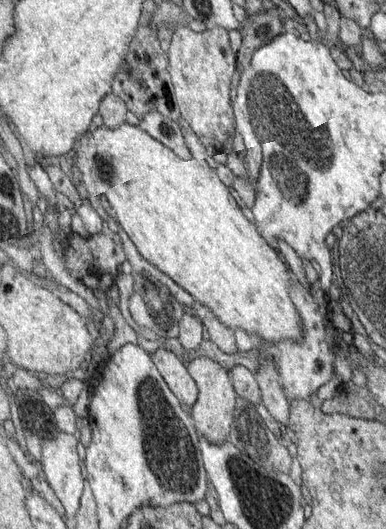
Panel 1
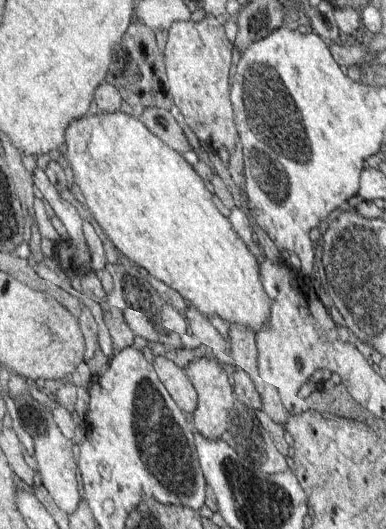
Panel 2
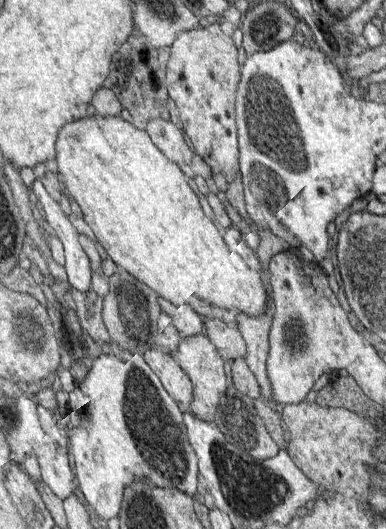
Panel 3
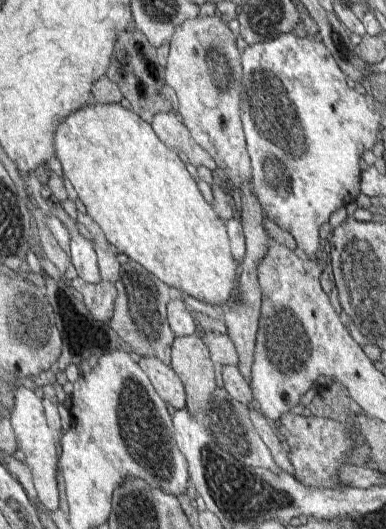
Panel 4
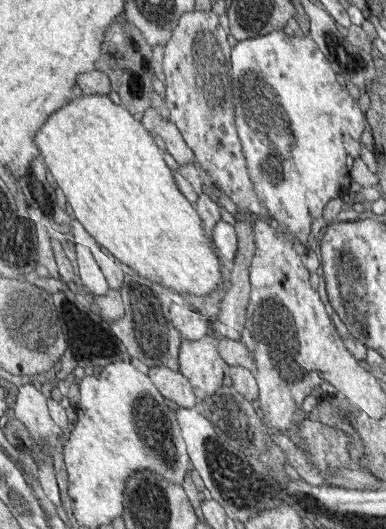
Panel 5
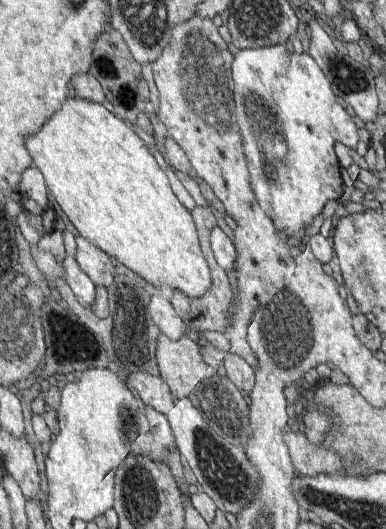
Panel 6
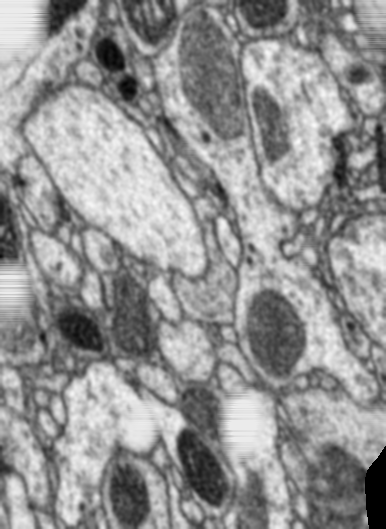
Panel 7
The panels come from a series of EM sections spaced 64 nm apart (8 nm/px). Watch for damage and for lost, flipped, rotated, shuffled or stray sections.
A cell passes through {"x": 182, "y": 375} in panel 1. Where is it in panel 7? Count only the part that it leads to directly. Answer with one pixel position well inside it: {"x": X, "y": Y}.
{"x": 158, "y": 380}

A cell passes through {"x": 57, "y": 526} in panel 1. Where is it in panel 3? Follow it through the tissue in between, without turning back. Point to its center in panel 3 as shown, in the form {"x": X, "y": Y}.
{"x": 20, "y": 484}

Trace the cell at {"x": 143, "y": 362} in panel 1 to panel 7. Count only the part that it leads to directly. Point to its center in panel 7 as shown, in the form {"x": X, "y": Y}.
{"x": 106, "y": 416}

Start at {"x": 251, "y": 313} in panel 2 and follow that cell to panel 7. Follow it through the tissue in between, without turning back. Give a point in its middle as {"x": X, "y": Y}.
{"x": 102, "y": 163}

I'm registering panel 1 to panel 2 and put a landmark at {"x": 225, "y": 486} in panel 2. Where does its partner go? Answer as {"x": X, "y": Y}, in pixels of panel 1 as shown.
{"x": 223, "y": 480}

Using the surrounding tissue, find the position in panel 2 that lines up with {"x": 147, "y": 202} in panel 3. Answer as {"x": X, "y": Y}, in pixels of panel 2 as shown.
{"x": 144, "y": 189}

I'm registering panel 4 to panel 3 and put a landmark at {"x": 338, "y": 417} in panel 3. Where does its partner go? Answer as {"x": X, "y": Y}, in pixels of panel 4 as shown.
{"x": 332, "y": 427}

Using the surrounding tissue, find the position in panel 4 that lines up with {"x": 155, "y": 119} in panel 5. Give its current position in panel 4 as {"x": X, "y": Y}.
{"x": 162, "y": 121}

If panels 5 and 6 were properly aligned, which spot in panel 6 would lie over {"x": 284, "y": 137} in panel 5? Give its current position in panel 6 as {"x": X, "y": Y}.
{"x": 283, "y": 147}

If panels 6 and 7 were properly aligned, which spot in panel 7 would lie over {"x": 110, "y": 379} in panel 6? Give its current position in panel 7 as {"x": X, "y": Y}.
{"x": 117, "y": 370}

